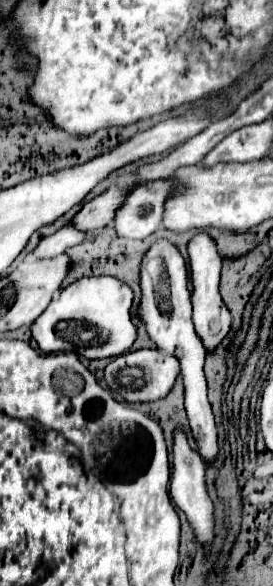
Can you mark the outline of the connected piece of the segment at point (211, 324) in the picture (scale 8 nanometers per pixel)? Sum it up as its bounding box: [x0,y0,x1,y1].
[189,233,231,351]

